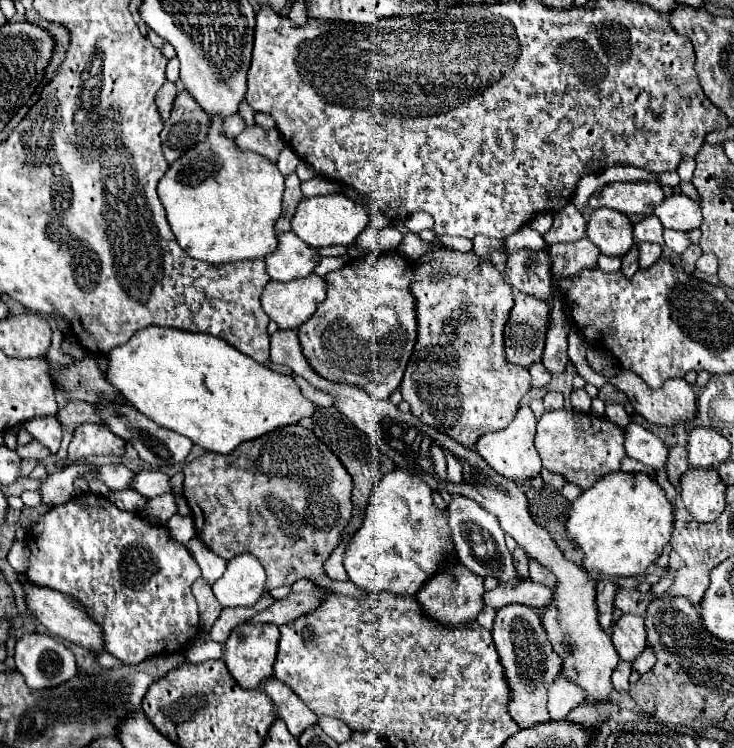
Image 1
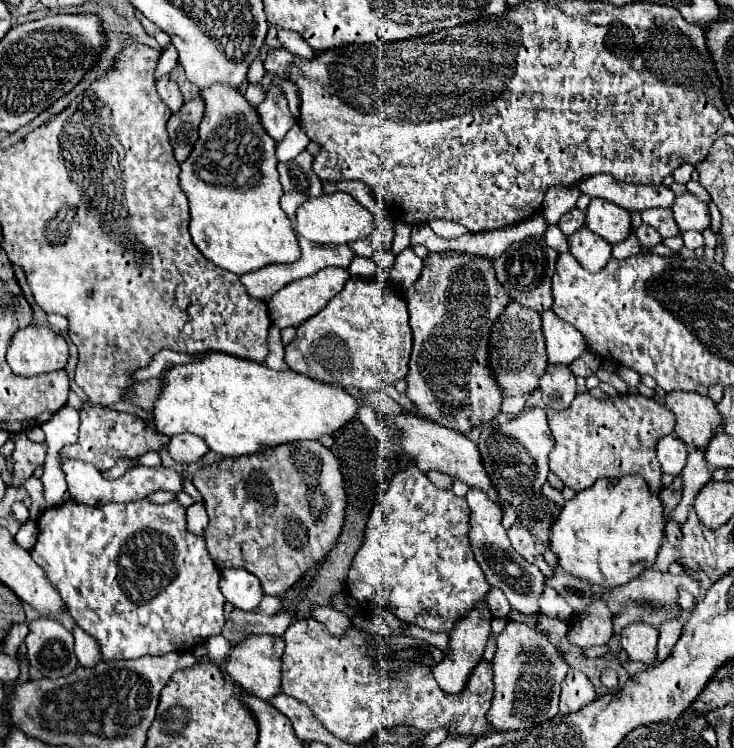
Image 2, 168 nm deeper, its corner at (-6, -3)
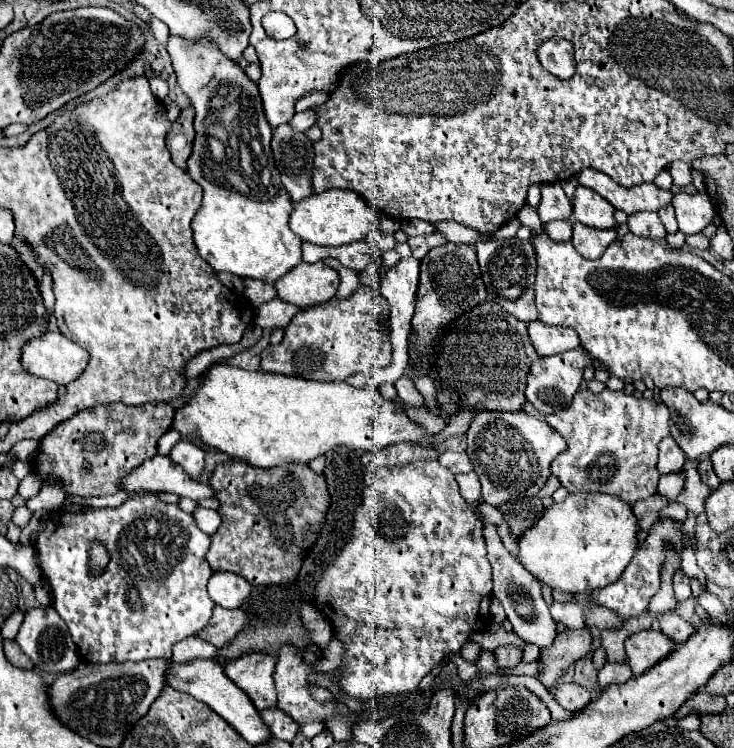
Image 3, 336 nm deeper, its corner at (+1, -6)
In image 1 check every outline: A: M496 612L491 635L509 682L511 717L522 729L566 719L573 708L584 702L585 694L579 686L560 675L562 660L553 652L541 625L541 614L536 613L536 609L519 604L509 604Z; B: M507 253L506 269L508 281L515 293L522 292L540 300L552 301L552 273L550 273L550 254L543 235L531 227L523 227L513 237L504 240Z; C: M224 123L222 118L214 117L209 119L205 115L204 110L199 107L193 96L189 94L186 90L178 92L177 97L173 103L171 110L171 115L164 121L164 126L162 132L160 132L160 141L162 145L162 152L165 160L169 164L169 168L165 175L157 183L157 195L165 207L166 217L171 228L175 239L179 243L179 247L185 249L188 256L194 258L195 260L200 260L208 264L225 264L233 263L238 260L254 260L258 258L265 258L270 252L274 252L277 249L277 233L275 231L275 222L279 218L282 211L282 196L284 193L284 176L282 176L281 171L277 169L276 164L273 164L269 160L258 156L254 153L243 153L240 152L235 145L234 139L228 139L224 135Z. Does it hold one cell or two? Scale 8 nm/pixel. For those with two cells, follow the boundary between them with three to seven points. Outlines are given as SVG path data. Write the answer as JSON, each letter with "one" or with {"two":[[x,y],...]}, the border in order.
{"A":{"two":[[560,675],[547,688],[546,709],[550,720]]},"B":{"two":[[546,248],[522,248],[507,254]]},"C":{"two":[[210,119],[206,137],[193,147],[190,147],[169,165]]}}

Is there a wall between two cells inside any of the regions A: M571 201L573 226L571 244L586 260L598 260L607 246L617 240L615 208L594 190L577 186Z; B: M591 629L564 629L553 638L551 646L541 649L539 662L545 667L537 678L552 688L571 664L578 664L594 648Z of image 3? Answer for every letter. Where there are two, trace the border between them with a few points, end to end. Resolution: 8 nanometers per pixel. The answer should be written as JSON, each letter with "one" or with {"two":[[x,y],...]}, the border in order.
{"A":{"two":[[573,221],[577,220],[598,229],[615,227]]},"B":"one"}

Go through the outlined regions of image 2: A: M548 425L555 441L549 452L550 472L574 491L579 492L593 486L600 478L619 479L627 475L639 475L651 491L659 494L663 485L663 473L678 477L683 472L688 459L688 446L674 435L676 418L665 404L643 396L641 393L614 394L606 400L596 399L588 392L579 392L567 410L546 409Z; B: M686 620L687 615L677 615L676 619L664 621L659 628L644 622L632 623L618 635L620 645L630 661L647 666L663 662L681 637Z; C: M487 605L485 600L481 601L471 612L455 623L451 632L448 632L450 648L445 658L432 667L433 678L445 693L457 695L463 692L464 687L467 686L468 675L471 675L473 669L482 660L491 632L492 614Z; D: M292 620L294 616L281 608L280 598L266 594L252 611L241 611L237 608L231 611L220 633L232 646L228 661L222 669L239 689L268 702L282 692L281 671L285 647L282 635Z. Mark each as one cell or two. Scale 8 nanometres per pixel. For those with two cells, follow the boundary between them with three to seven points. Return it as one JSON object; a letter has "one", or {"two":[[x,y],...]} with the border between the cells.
{"A":{"two":[[673,434],[663,436],[657,442],[655,448],[655,454],[663,472]]},"B":{"two":[[658,628],[656,645],[656,661]]},"C":"one","D":{"two":[[281,636],[272,634],[249,635],[232,648]]}}

